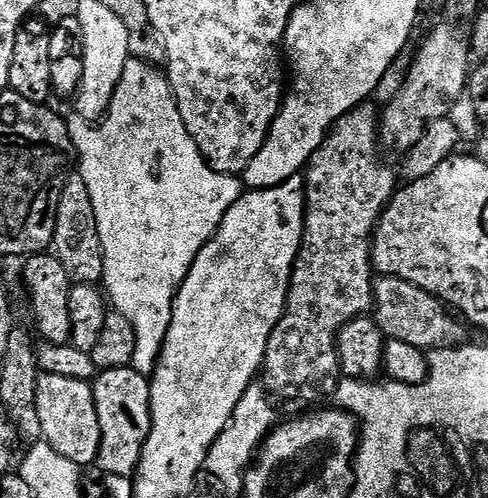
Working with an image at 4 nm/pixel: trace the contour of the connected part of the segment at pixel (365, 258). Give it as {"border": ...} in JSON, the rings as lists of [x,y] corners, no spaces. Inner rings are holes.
{"border":[[[359,105],[331,127],[330,134],[304,168],[306,231],[302,235],[302,248],[290,278],[286,308],[272,337],[268,337],[264,364],[264,386],[275,404],[310,409],[321,404],[318,403],[321,399],[329,395],[331,398],[337,392],[340,382],[338,333],[343,325],[365,316],[374,306],[376,272],[372,266],[372,236],[396,190],[394,171],[378,160],[378,147],[379,116],[376,111],[374,115],[370,105]]]}

